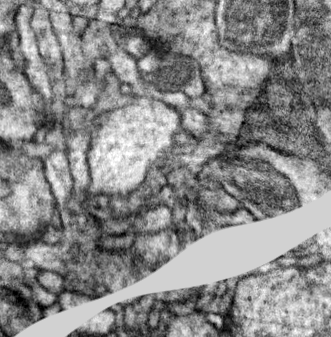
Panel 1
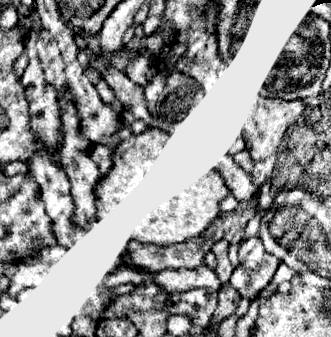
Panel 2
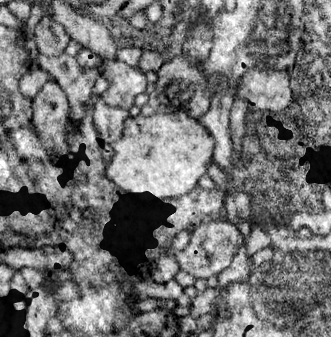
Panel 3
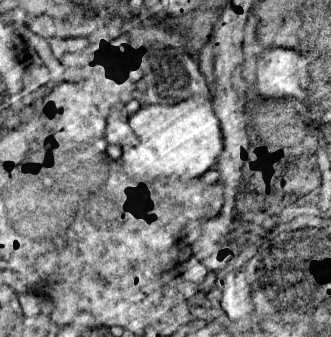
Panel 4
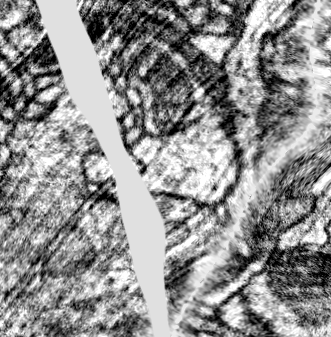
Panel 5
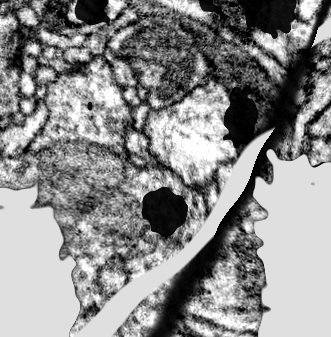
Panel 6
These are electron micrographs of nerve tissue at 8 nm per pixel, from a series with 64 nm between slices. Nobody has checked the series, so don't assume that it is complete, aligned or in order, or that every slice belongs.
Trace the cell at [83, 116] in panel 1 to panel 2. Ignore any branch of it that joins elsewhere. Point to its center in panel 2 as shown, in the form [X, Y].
[101, 155]

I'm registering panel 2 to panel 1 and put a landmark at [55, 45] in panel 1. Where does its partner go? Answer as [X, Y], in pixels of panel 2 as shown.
[61, 72]

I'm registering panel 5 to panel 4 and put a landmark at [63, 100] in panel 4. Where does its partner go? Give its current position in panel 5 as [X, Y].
[26, 137]

